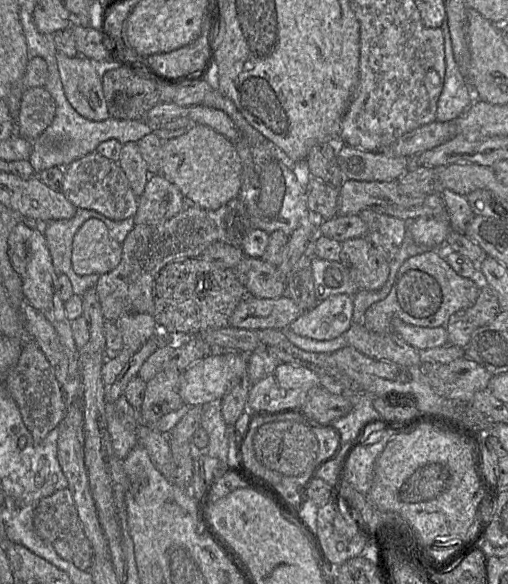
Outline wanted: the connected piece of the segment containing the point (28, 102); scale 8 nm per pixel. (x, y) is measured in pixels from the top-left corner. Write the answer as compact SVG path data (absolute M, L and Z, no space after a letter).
M44 87L25 89L17 116L17 134L33 141L50 126L56 113L56 103Z

